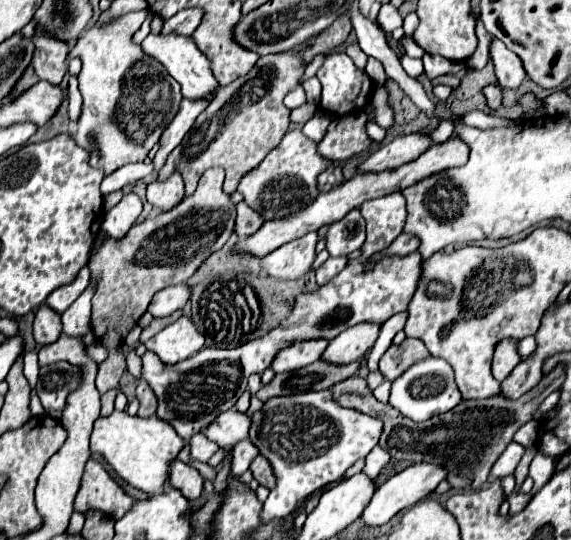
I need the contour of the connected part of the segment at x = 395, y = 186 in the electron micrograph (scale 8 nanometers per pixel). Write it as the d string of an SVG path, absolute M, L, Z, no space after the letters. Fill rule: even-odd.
M453 138L453 140L447 140L443 144L437 144L437 146L431 146L429 150L425 150L417 160L411 160L399 168L393 168L393 170L383 170L383 172L357 172L351 180L343 182L339 188L333 188L329 192L321 192L319 198L307 208L307 210L301 210L299 214L293 214L291 218L279 218L279 222L265 222L255 234L239 240L235 246L233 246L233 252L235 254L251 254L251 256L257 256L257 258L263 258L267 256L269 252L277 250L279 246L287 244L287 242L293 242L295 238L311 232L311 230L319 230L323 228L325 224L333 224L337 222L339 218L343 218L347 212L351 212L353 208L361 206L363 202L367 200L373 200L373 198L381 198L381 196L387 196L387 194L393 194L393 192L401 192L403 188L407 186L413 186L415 182L419 180L425 180L433 174L439 174L441 170L447 170L447 168L457 168L457 166L463 166L467 162L467 144L461 142L459 138Z

